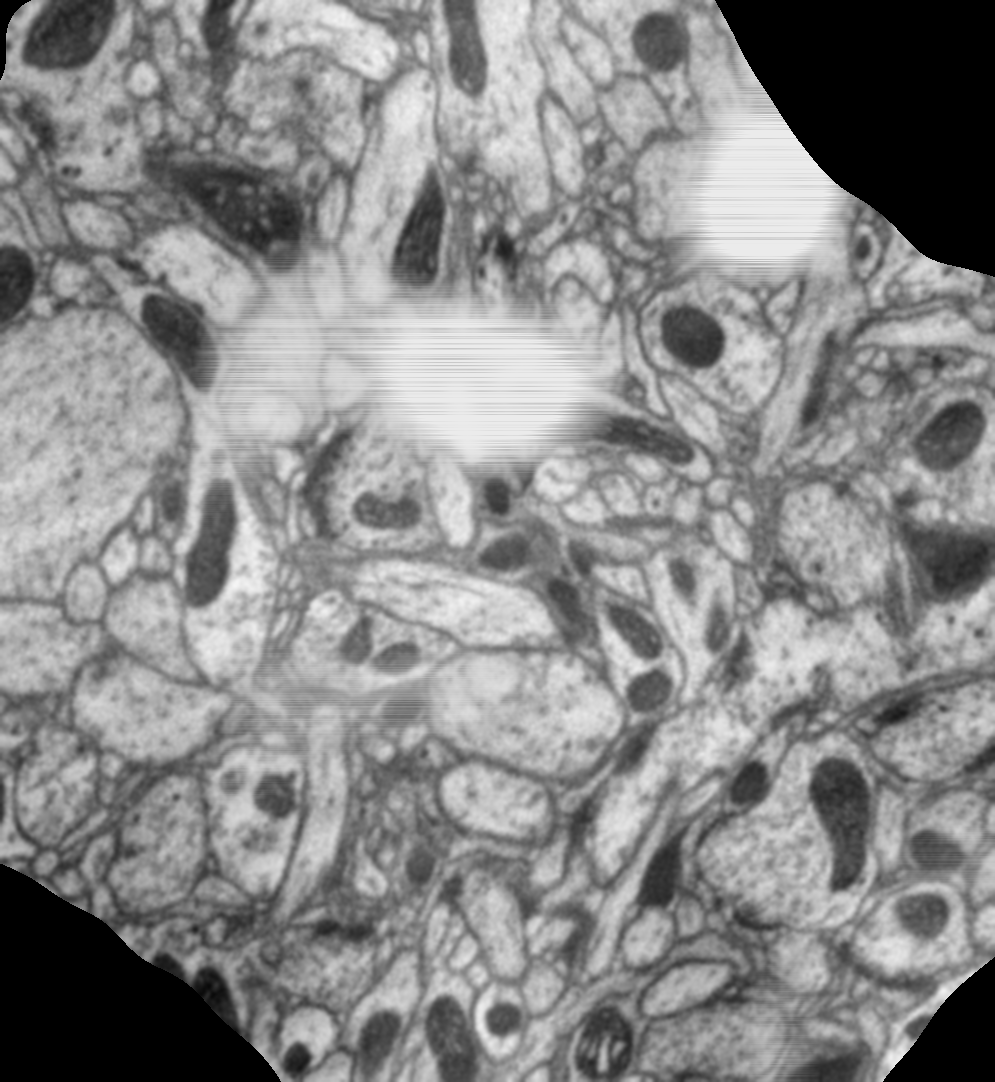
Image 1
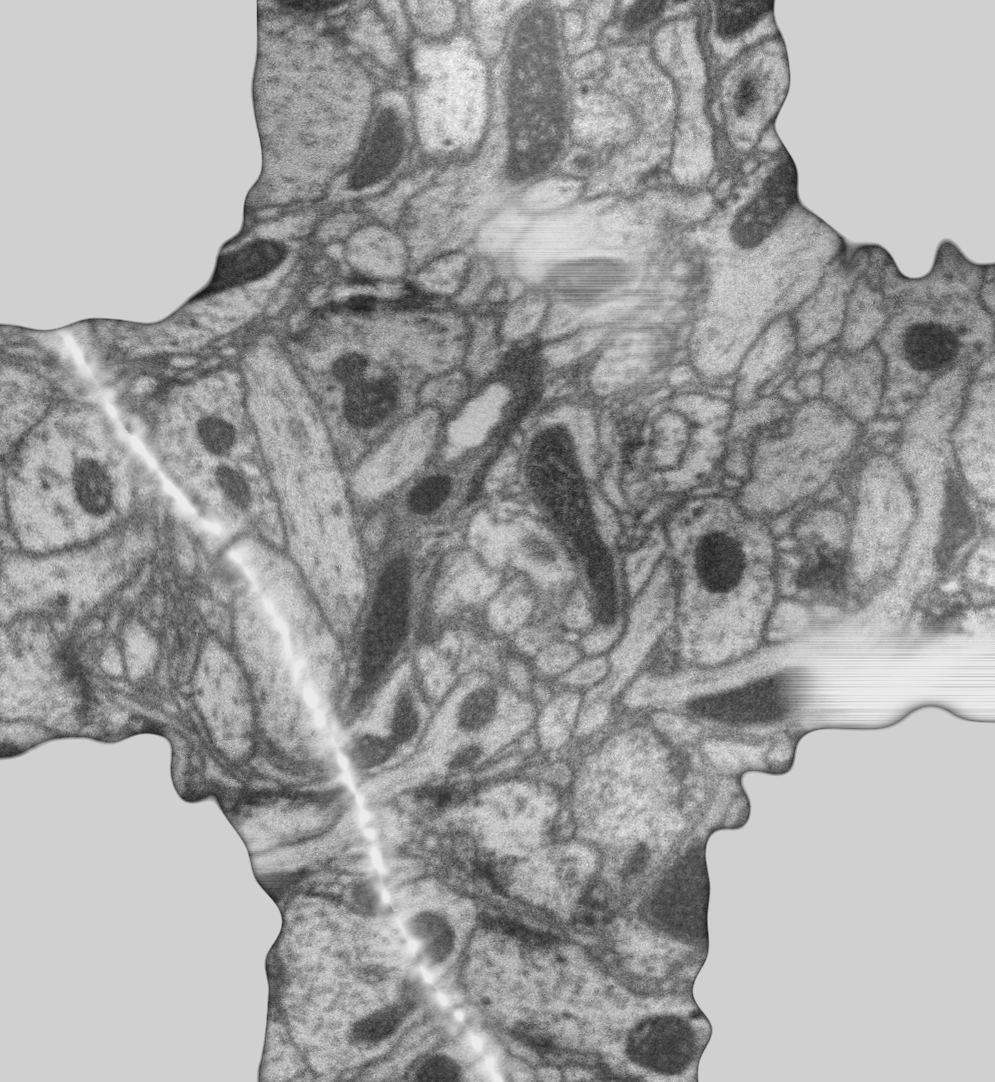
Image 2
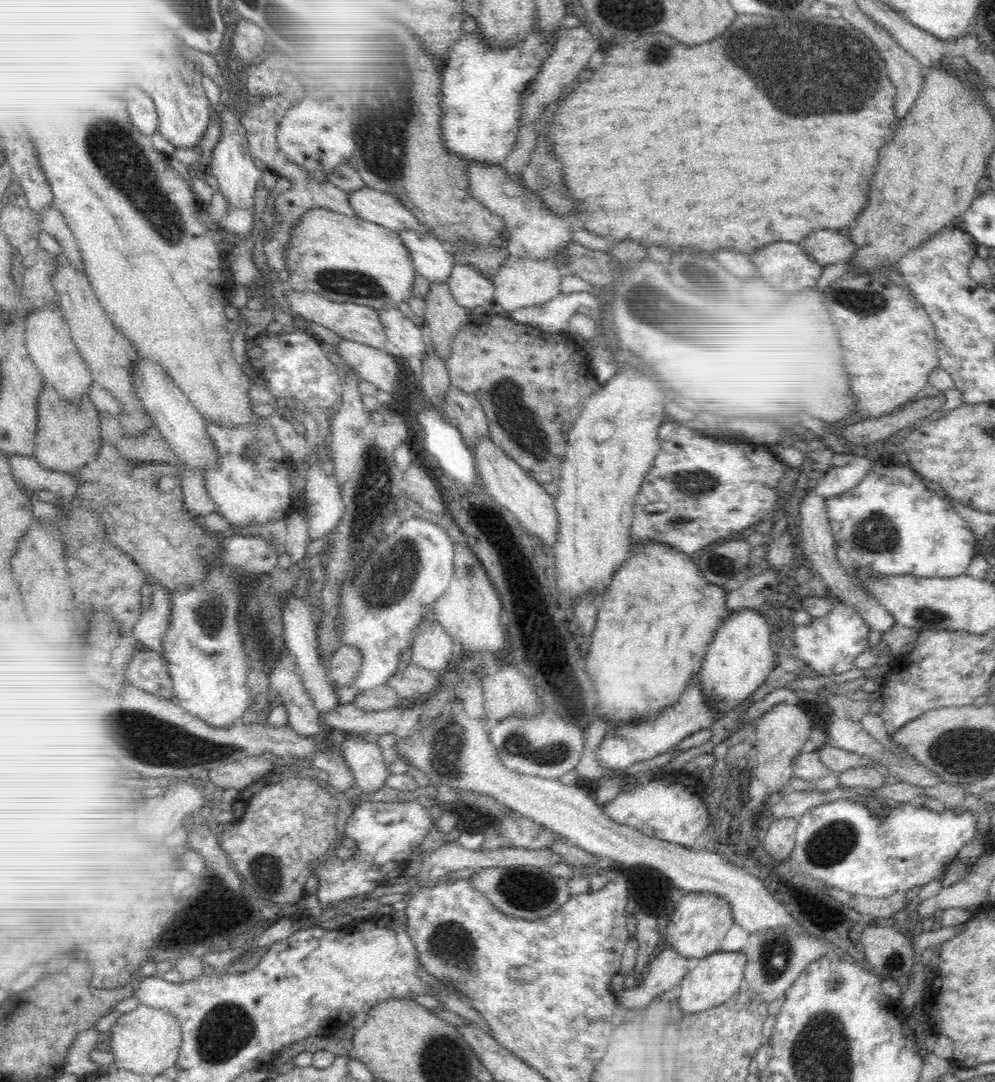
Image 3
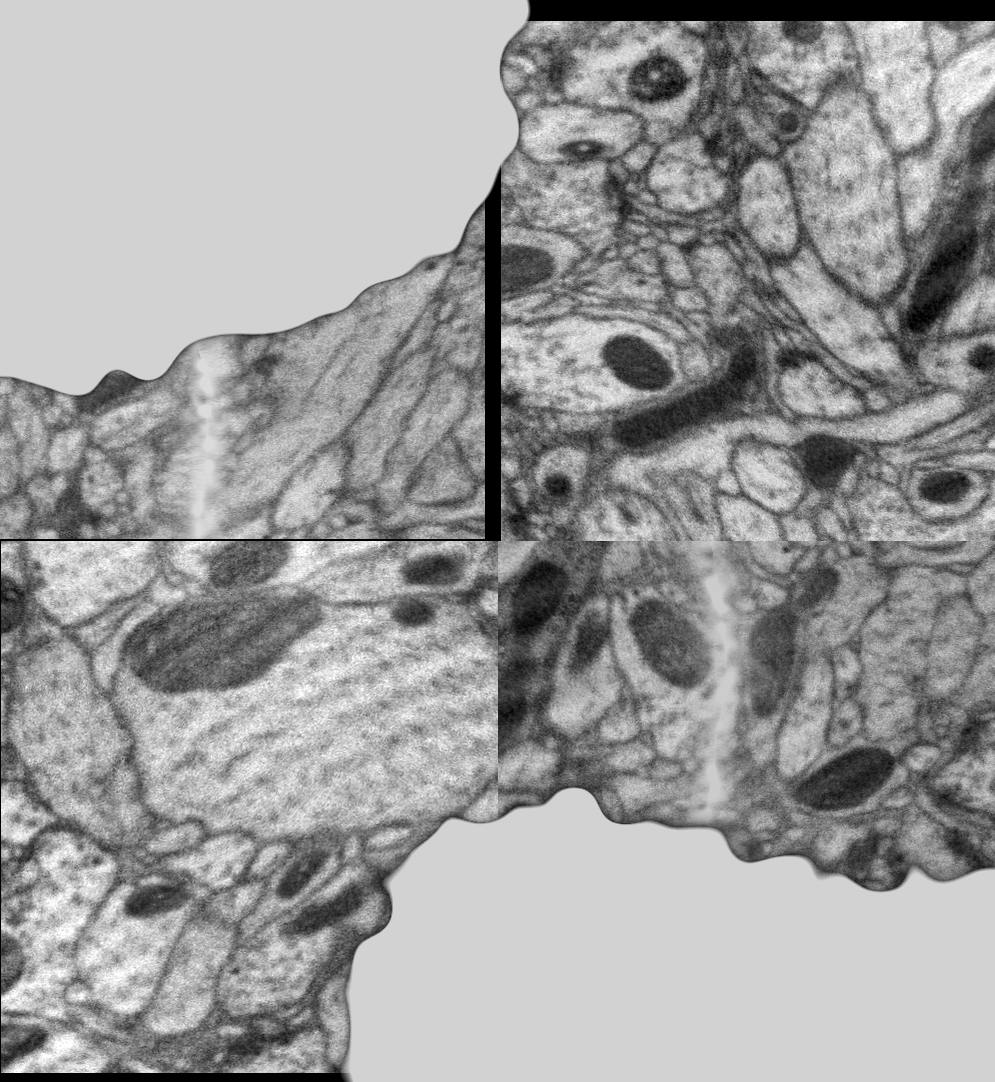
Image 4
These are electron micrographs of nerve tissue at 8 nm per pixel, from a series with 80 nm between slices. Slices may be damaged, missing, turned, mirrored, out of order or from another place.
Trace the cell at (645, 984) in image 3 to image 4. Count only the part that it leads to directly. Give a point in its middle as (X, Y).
(798, 534)

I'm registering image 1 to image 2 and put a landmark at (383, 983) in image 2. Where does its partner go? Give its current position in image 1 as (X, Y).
(821, 837)

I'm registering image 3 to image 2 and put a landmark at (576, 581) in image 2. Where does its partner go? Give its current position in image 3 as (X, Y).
(357, 620)

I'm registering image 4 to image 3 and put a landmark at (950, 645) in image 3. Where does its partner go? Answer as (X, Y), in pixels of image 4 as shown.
(570, 170)

